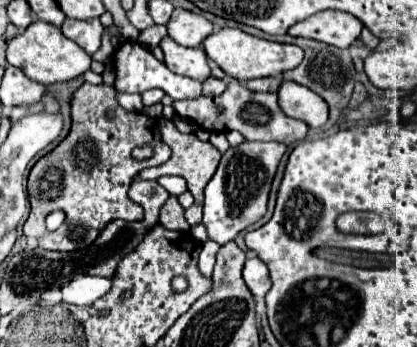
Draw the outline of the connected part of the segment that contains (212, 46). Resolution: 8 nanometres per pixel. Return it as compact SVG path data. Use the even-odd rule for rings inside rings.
M224 27L224 29L212 33L210 37L204 39L202 45L204 45L206 55L210 59L214 59L224 73L236 77L238 81L250 81L256 77L280 75L280 73L300 65L300 61L304 57L304 51L298 45L284 45L284 43L266 41L266 39L244 33L242 29L230 29L230 27Z

